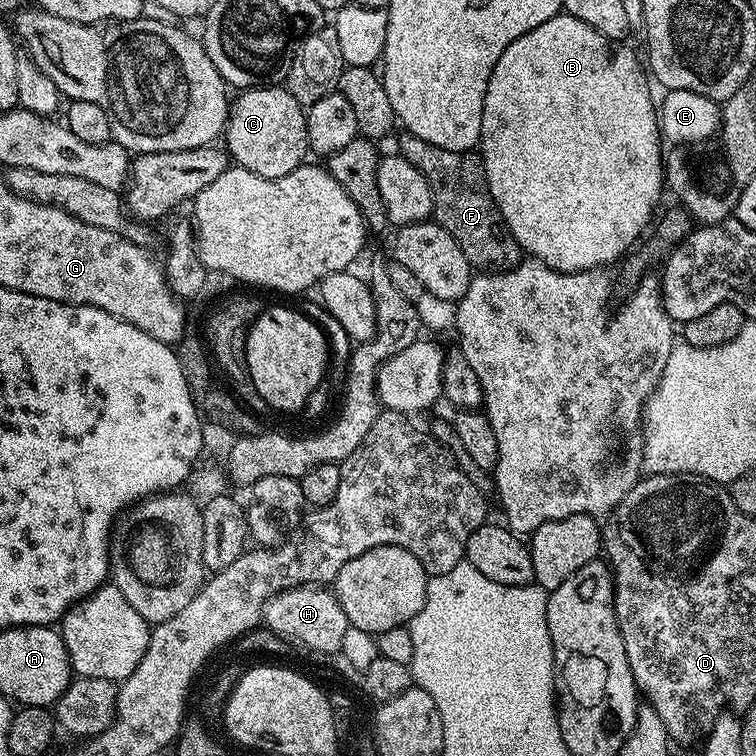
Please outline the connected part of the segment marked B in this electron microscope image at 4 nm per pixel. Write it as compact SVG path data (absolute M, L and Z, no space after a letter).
M561 14L542 22L542 26L534 26L534 30L510 42L510 46L502 50L502 58L498 58L498 66L494 66L494 74L490 74L490 82L486 86L486 102L482 106L482 130L478 155L484 162L488 189L510 234L518 241L521 249L529 257L541 260L543 264L559 272L604 270L607 269L607 264L614 263L619 256L627 257L633 251L632 243L643 234L644 227L648 223L649 225L653 223L657 215L656 203L660 200L660 191L663 193L666 188L665 153L662 148L660 152L662 137L658 104L655 99L652 101L653 85L650 83L649 73L641 57L639 60L630 49L624 47L628 46L614 46L613 41L598 34L594 26L586 26L586 22L578 22L578 18Z

